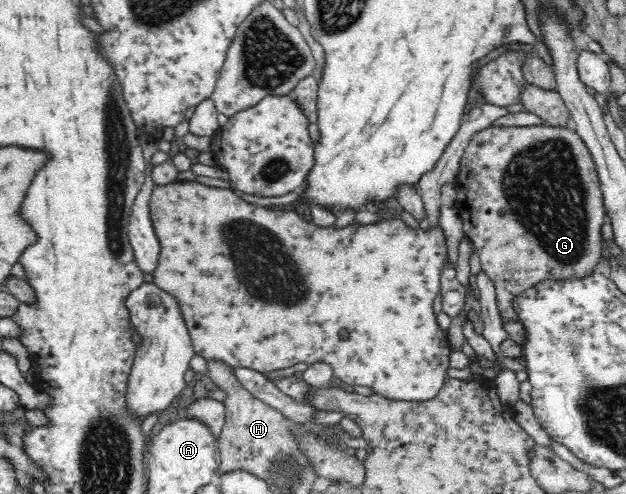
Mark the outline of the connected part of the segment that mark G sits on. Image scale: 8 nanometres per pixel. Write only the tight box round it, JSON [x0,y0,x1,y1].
[455,126,607,322]

